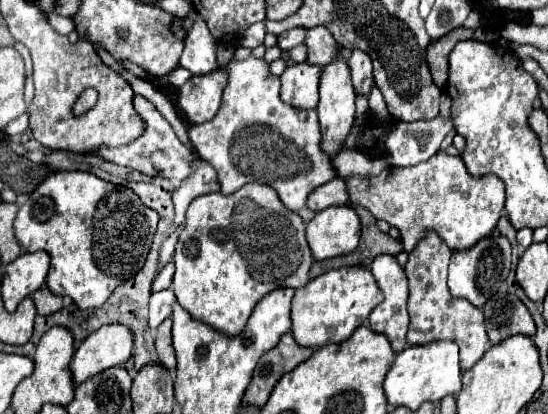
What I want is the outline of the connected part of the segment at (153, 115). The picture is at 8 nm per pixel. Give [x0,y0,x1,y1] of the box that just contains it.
[94,96,200,182]

